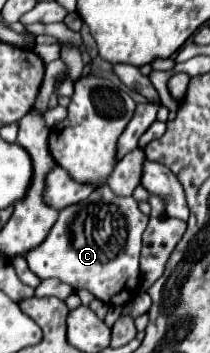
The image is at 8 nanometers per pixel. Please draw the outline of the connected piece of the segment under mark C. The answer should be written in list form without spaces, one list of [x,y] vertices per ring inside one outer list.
[[[107,185],[97,187],[83,203],[75,203],[59,211],[59,219],[51,227],[47,239],[31,249],[25,255],[29,269],[39,279],[57,277],[63,283],[71,285],[75,291],[87,289],[95,295],[95,299],[107,305],[125,305],[139,289],[139,251],[141,251],[141,235],[147,227],[147,215],[143,215],[133,197],[115,195]]]

